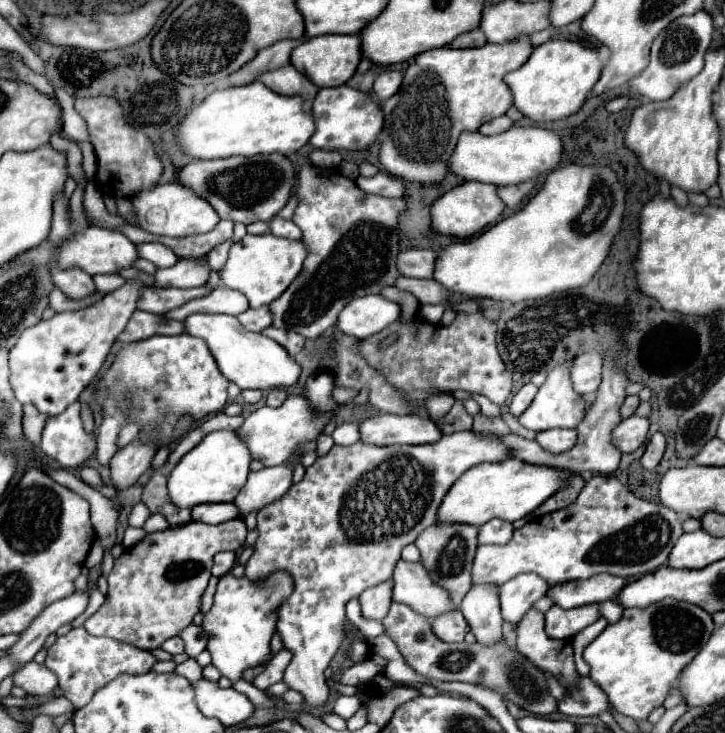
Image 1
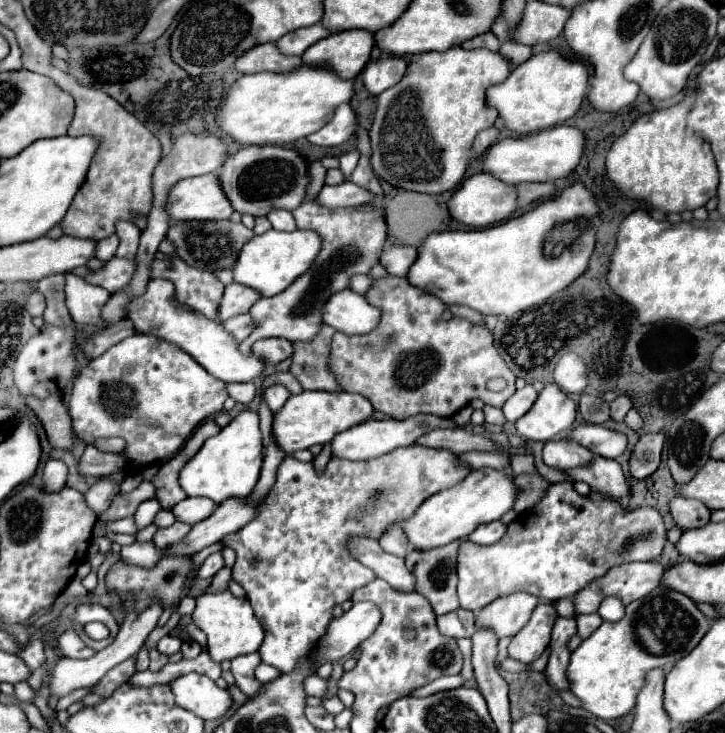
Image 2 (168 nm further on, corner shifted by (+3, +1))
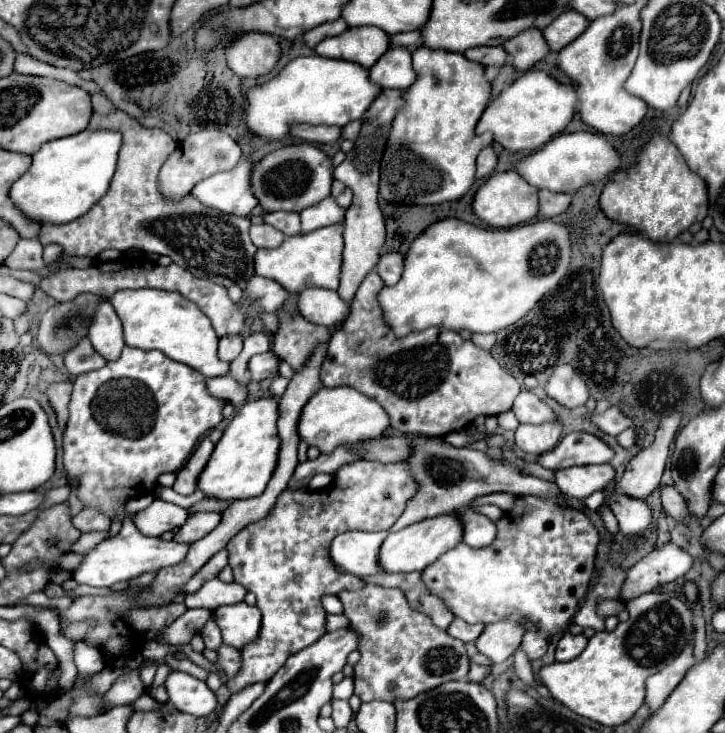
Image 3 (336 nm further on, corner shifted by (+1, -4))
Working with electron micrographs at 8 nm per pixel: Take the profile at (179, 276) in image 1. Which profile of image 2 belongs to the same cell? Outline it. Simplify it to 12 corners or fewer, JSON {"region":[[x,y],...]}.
{"region":[[167,279],[129,301],[135,333],[191,355],[225,383],[265,369],[221,323],[175,301]]}

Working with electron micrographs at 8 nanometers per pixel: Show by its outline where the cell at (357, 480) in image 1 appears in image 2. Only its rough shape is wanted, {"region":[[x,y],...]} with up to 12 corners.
{"region":[[399,447],[323,473],[287,457],[221,539],[265,629],[261,661],[307,657],[375,579],[345,549],[467,469]]}

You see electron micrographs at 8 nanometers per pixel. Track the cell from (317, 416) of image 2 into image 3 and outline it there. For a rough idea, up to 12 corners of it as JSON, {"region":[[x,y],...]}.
{"region":[[323,386],[297,432],[329,452],[377,438],[389,416],[353,388]]}

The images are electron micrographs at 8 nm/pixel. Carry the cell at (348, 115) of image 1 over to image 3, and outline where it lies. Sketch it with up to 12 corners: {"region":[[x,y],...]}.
{"region":[[341,126],[291,128],[291,136],[311,144],[335,144]]}

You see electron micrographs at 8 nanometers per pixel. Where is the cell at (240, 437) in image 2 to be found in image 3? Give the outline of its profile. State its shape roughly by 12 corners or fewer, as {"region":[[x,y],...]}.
{"region":[[275,398],[243,404],[199,474],[229,502],[259,496],[277,466]]}

